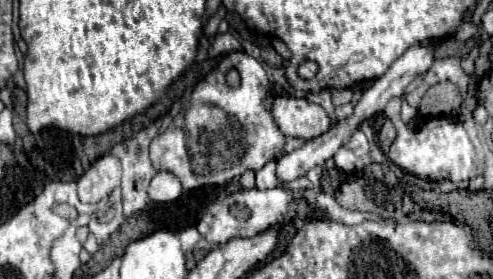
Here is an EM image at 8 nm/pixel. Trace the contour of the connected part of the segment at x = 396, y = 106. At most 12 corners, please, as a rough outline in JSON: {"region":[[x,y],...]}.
{"region":[[400,98],[384,110],[396,126],[388,158],[424,180],[476,176],[462,122],[400,120]]}

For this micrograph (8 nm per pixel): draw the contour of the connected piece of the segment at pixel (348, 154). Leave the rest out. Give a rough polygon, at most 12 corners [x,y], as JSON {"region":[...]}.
{"region":[[348,146],[334,154],[340,172],[354,172],[356,156]]}

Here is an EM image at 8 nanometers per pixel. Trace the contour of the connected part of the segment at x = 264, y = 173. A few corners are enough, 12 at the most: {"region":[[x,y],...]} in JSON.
{"region":[[268,162],[256,172],[256,188],[268,190],[278,186],[274,168]]}

